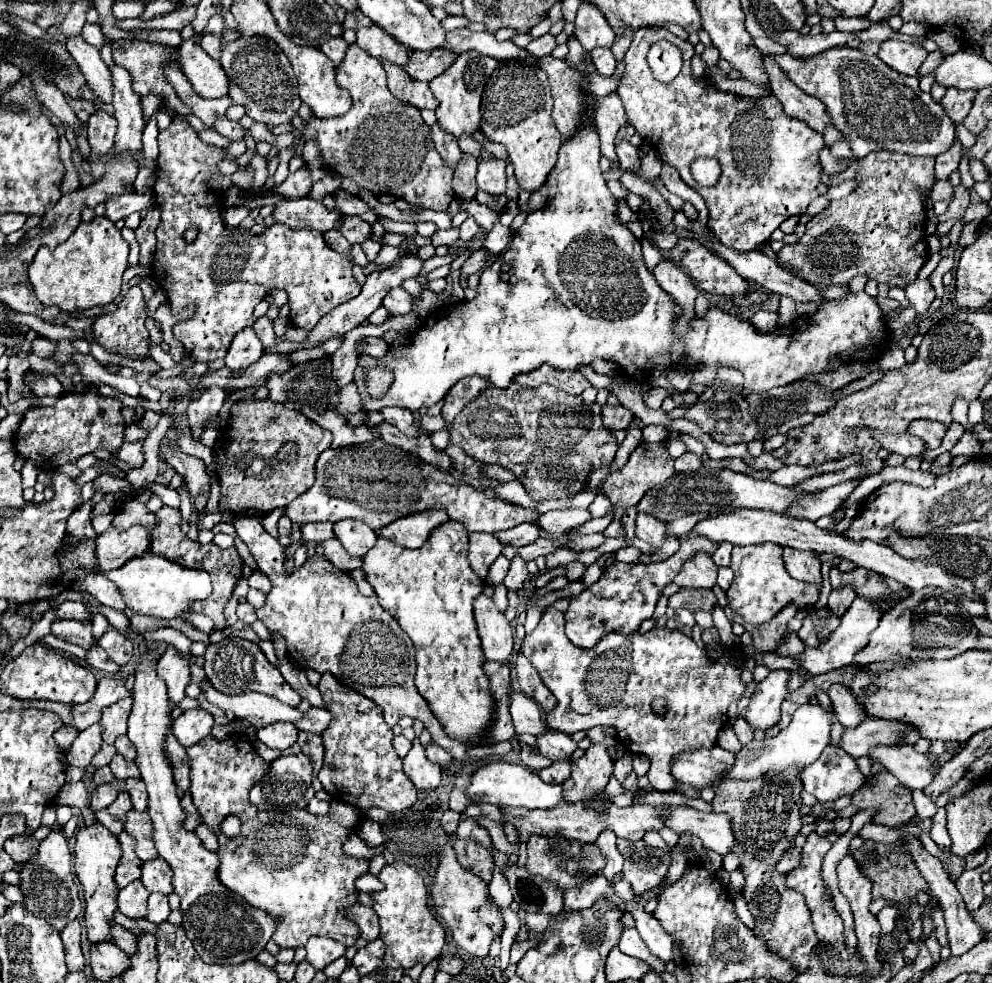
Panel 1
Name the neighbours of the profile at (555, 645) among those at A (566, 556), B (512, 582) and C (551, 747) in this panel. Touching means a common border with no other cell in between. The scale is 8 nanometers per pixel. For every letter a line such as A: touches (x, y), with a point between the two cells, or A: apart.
A: apart
B: apart
C: touches (560, 730)

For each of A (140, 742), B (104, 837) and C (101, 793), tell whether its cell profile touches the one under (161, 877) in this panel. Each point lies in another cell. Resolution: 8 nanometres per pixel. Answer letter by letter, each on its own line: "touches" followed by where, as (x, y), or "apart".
A: touches (170, 869)
B: apart
C: apart

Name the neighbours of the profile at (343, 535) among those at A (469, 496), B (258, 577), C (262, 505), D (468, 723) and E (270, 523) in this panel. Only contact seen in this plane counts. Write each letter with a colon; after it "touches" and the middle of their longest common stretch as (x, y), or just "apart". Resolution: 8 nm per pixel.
A: touches (358, 519)
B: apart
C: apart
D: touches (370, 548)
E: apart

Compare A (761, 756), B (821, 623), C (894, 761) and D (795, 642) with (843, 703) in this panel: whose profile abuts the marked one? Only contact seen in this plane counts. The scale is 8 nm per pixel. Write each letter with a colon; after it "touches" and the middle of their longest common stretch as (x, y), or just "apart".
A: touches (835, 710)
B: apart
C: apart
D: apart

